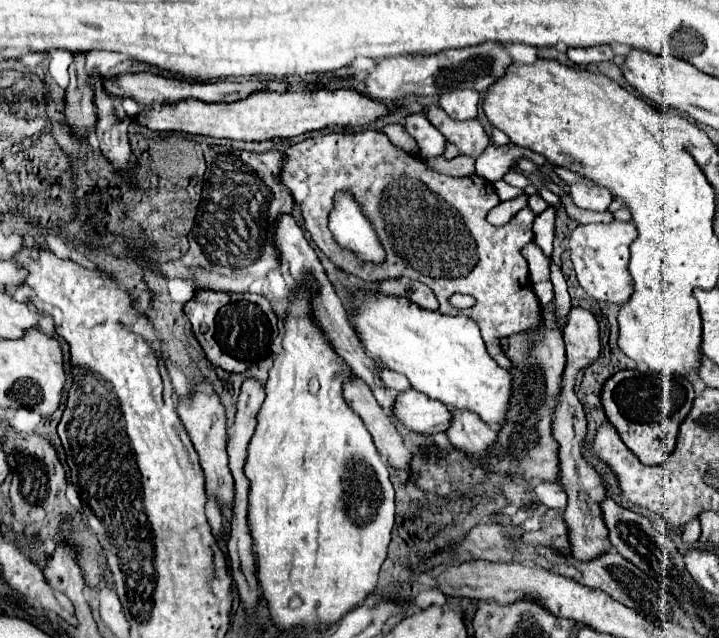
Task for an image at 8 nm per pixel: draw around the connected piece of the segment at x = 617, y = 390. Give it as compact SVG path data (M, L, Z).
M636 370L614 374L602 390L602 404L610 424L640 462L648 466L662 464L672 454L678 428L692 408L692 398L694 392L686 378L664 378L658 374L640 374Z

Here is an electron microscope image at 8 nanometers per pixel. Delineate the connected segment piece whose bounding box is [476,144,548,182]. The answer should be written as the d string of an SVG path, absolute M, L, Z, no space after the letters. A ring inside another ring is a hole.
M490 144L486 148L486 152L476 160L476 174L482 176L484 180L490 180L490 182L496 182L496 180L502 180L504 174L510 170L510 166L516 162L518 156L526 156L530 158L538 168L542 168L548 160L536 152L530 152L530 150L524 150L520 146L494 146Z

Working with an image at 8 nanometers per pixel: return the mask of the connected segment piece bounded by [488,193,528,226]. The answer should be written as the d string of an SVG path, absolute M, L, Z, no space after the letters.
M526 193L512 200L500 202L490 214L488 214L488 222L494 226L504 226L518 210L526 208L528 195Z

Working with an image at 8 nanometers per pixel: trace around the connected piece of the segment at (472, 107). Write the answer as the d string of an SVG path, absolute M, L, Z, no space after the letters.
M470 90L446 92L446 96L440 96L440 106L452 120L474 120L478 118L478 100L480 94Z

